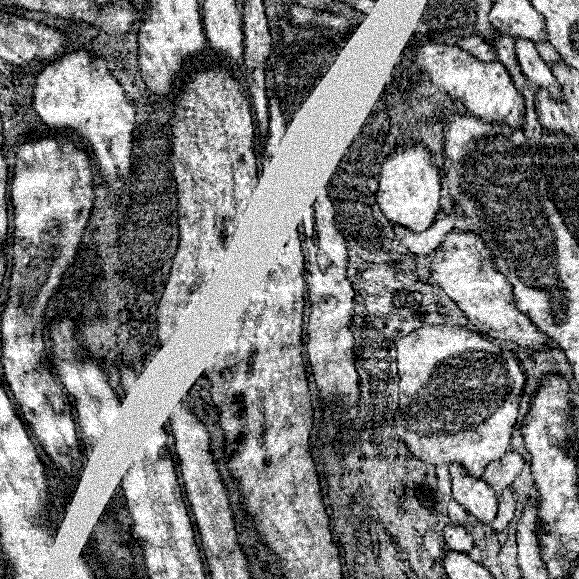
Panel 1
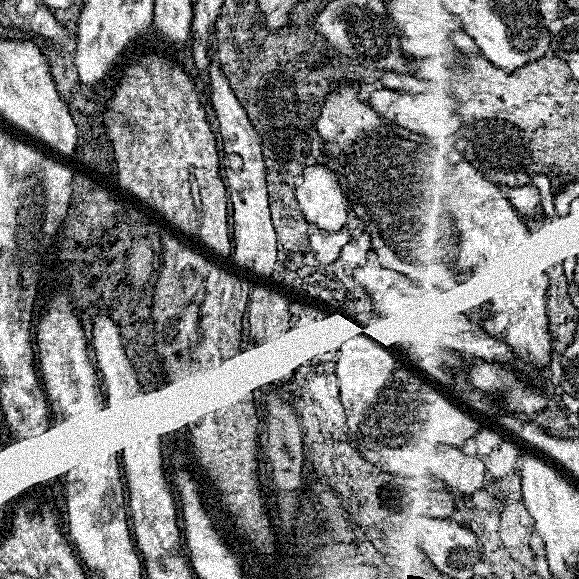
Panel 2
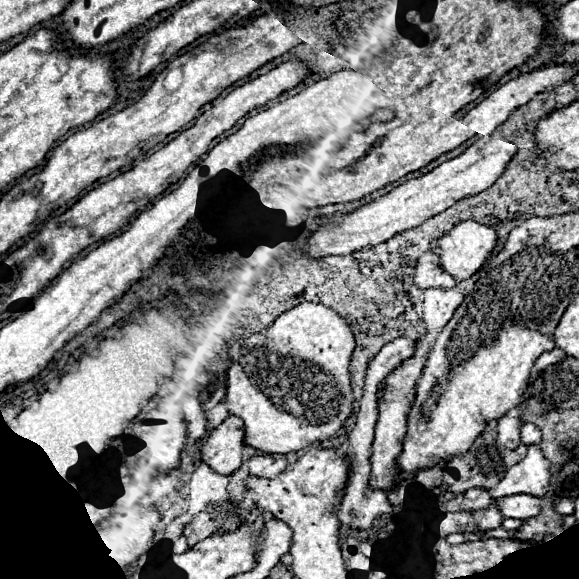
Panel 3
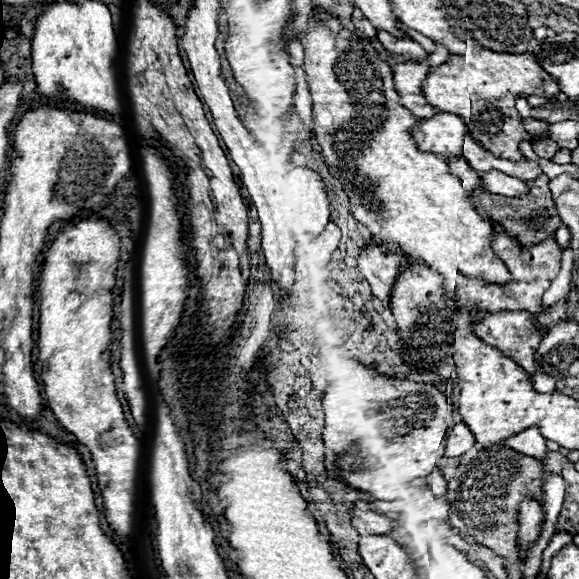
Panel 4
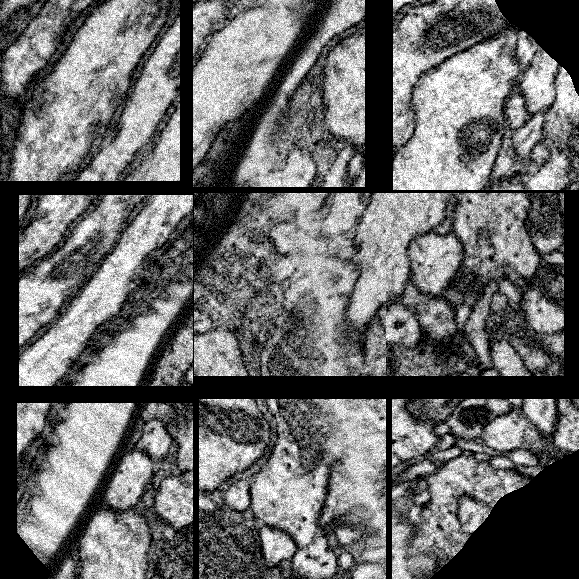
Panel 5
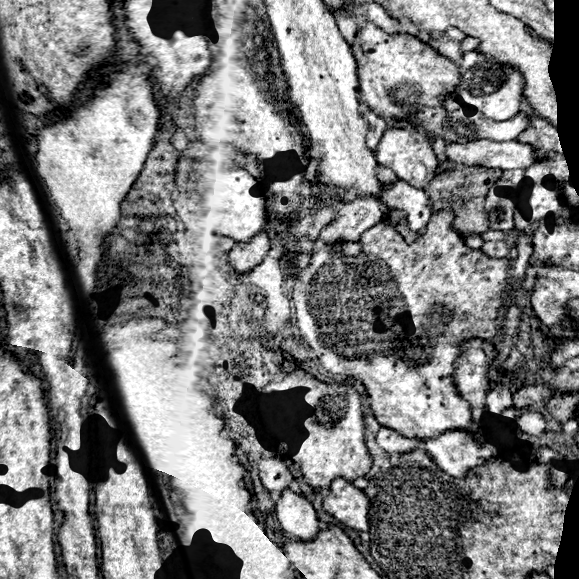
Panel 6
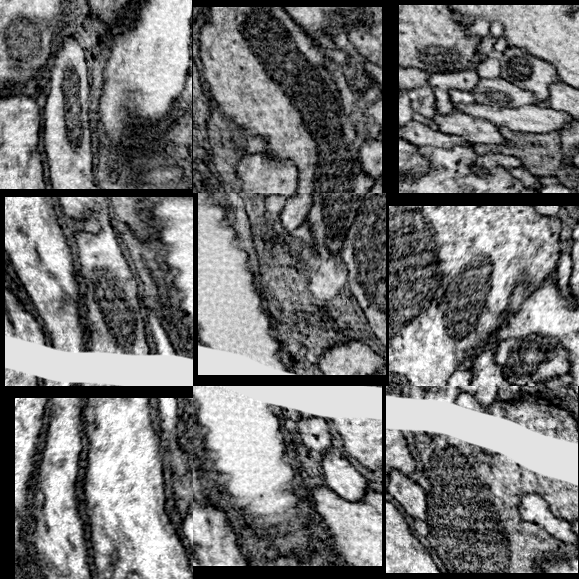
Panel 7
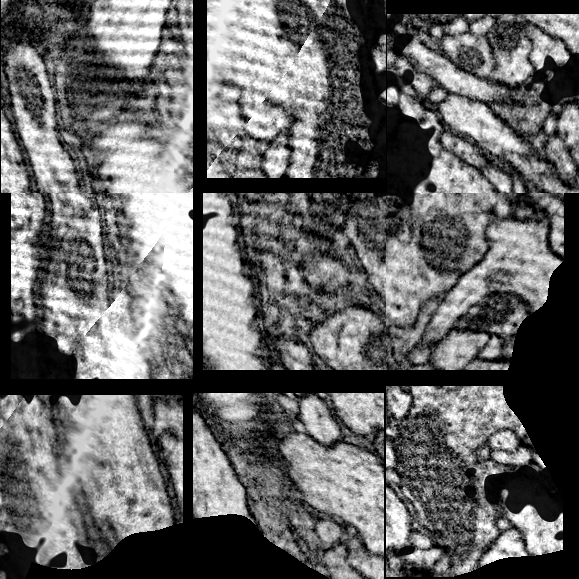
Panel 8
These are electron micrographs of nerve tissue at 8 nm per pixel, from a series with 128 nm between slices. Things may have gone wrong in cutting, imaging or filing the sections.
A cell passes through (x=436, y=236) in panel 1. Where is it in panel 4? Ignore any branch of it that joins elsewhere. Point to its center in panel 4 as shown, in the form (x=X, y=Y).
(x=321, y=249)

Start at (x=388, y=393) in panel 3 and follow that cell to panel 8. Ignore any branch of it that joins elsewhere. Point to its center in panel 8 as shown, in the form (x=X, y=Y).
(x=458, y=349)

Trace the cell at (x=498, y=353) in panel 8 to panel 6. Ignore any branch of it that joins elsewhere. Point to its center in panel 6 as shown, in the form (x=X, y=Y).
(x=499, y=398)

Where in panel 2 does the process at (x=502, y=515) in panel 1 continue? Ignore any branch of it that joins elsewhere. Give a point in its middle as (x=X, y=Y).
(x=501, y=463)

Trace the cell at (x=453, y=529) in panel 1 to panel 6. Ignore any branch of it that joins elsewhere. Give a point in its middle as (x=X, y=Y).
(x=275, y=475)

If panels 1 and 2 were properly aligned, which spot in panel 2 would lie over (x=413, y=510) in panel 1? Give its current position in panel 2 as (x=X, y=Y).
(x=395, y=521)

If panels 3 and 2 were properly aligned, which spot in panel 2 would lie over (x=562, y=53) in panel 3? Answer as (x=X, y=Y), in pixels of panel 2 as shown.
(x=196, y=8)

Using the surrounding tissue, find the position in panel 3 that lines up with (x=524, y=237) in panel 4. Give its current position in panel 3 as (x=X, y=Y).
(x=469, y=453)

